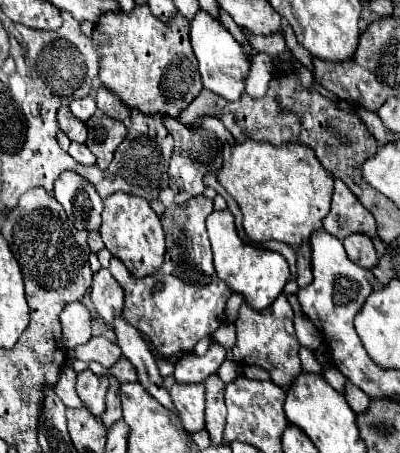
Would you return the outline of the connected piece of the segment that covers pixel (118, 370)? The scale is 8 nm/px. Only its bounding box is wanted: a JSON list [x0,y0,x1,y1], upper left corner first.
[109,361,137,383]

